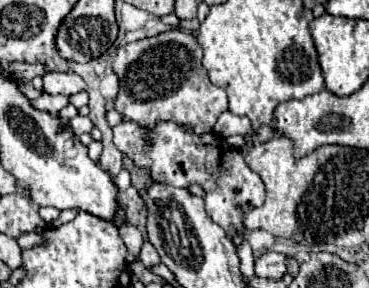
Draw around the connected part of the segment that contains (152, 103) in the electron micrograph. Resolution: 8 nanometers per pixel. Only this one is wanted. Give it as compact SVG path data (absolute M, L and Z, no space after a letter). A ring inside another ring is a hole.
M182 28L120 46L114 56L114 72L120 76L120 92L114 106L124 120L134 120L142 126L152 126L158 120L174 120L188 124L196 134L204 134L210 132L218 116L228 110L226 92L208 80L196 36Z

